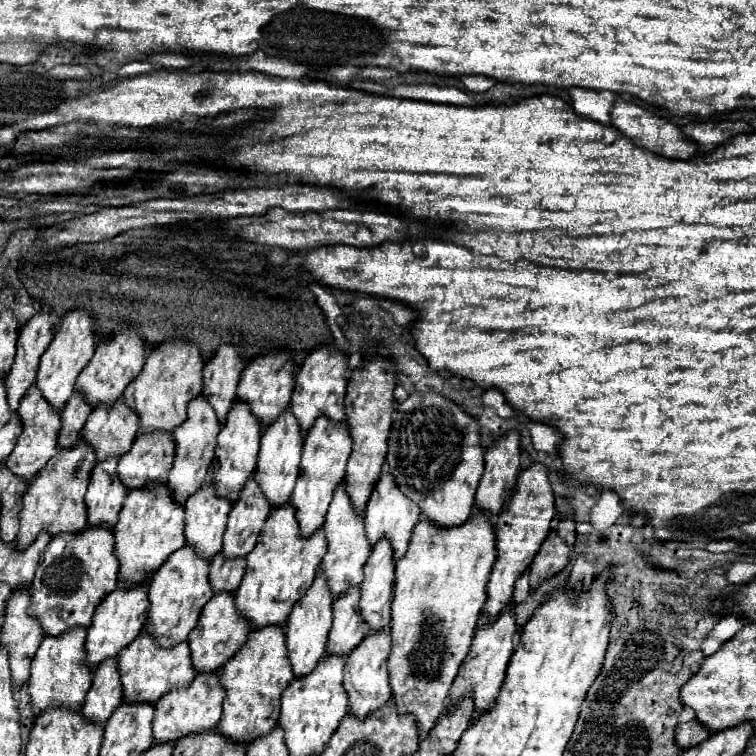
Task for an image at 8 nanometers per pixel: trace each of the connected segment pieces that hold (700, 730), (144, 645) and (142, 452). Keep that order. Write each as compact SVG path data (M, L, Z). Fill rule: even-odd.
M690 720L686 724L680 724L676 728L676 746L678 748L692 748L696 744L700 744L702 740L706 740L710 734L708 730L698 722L698 720Z
M144 630L130 646L126 646L120 652L116 666L122 682L122 702L128 704L136 704L136 700L148 700L148 704L156 704L156 700L160 700L172 688L188 688L188 684L192 684L194 680L194 668L190 662L188 644L182 642L170 650L164 650Z
M168 432L142 434L132 444L132 450L120 456L116 472L130 490L144 484L164 484L174 462L174 442Z

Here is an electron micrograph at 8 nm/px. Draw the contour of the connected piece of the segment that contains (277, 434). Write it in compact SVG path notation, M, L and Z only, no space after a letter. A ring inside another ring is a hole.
M284 410L280 414L280 418L272 426L268 426L262 434L262 444L260 444L260 452L258 452L254 480L260 488L260 492L264 494L264 498L268 500L270 508L280 508L280 504L286 504L292 496L294 484L298 480L302 440L304 440L304 434L302 434L302 430L300 430L300 426L290 410Z

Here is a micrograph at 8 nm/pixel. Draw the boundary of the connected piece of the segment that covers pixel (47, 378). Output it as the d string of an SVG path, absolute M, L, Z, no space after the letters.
M74 310L68 312L62 318L60 328L54 332L54 340L48 346L48 350L42 354L40 360L40 370L36 378L36 388L42 392L44 400L54 408L62 410L68 398L74 394L74 384L76 376L84 370L84 366L92 360L94 356L94 334L92 334L92 318L84 310Z

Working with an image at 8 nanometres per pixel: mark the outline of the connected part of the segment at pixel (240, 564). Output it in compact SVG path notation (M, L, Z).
M216 554L210 564L208 580L212 584L212 592L236 592L244 576L244 558L226 560L222 554Z

